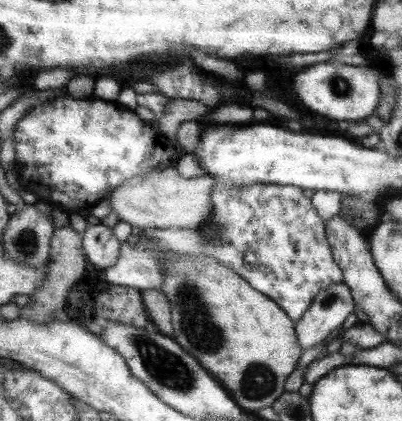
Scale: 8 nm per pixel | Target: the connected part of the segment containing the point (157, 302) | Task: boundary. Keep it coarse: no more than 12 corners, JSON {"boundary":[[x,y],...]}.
{"boundary":[[161,289],[141,294],[150,321],[173,337],[171,302]]}

